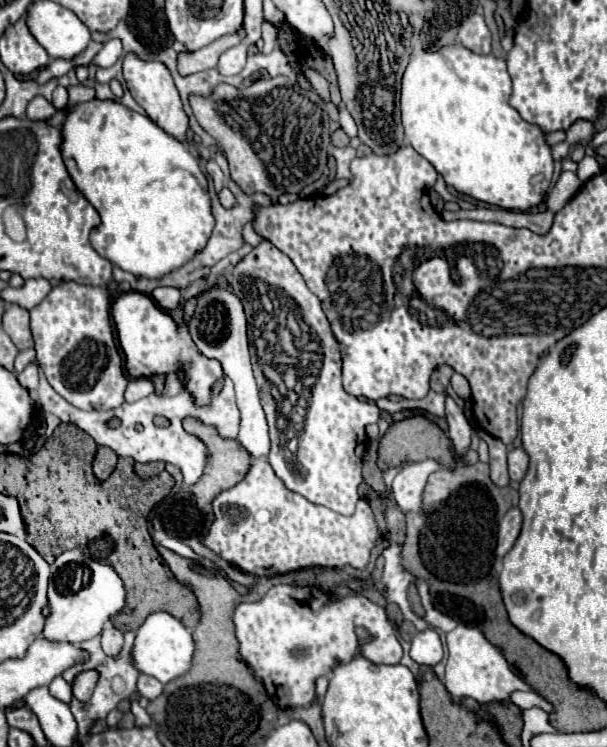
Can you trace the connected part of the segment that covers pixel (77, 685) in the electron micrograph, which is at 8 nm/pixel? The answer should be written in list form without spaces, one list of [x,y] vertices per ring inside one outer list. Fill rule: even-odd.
[[[83,672],[73,682],[73,696],[79,702],[89,702],[89,698],[93,694],[93,684],[97,684],[97,672]]]

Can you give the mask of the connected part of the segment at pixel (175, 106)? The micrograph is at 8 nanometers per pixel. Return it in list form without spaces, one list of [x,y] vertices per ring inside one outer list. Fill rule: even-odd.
[[[129,52],[123,60],[123,78],[125,78],[127,90],[131,92],[135,102],[147,112],[147,116],[159,128],[163,128],[167,134],[175,136],[177,140],[185,140],[187,130],[189,130],[189,120],[187,120],[187,114],[183,112],[183,104],[181,104],[179,92],[173,84],[169,68],[163,62],[147,62],[147,60],[139,58],[137,54]]]

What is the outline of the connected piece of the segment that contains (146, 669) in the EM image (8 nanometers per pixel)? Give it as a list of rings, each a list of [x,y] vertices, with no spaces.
[[[155,612],[151,614],[143,626],[137,630],[135,638],[135,648],[133,648],[133,658],[137,668],[141,668],[143,674],[149,674],[157,678],[159,682],[167,684],[179,676],[183,676],[191,668],[195,652],[195,642],[193,642],[193,632],[185,628],[175,616],[169,612]]]

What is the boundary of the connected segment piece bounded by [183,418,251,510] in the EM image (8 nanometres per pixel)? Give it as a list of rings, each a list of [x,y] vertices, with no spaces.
[[[187,418],[183,422],[185,430],[195,434],[195,436],[201,436],[201,440],[205,440],[205,444],[209,444],[209,464],[205,468],[205,476],[195,484],[195,488],[191,488],[191,492],[195,494],[195,504],[199,510],[211,510],[211,502],[217,494],[221,494],[223,490],[231,488],[233,484],[241,482],[247,474],[247,470],[251,468],[251,456],[249,452],[237,442],[237,440],[231,440],[231,438],[221,438],[217,434],[217,428],[215,426],[209,426],[209,424],[203,424],[201,420],[197,418]]]

